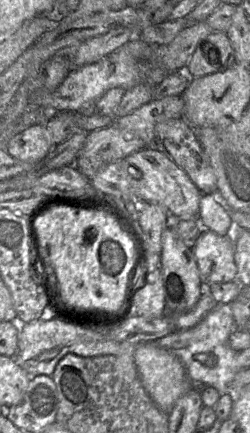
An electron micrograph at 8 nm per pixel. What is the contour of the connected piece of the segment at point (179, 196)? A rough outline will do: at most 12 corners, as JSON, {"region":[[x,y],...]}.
{"region":[[158,144],[123,159],[136,201],[198,219],[202,193]]}

